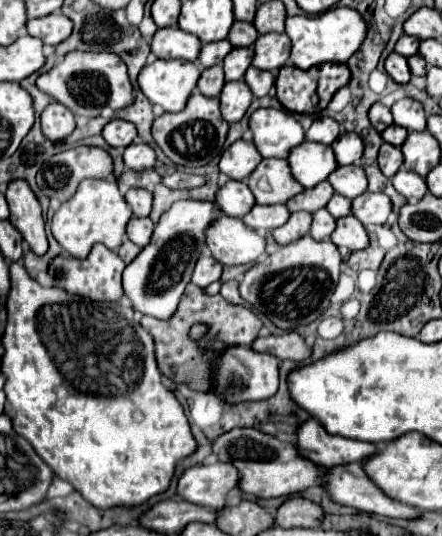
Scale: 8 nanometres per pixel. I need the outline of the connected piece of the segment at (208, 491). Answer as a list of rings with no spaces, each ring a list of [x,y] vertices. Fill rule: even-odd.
[[[230,463],[214,465],[196,465],[184,471],[178,483],[178,493],[190,503],[210,507],[220,511],[226,507],[226,497],[232,489],[238,487],[240,473]]]

